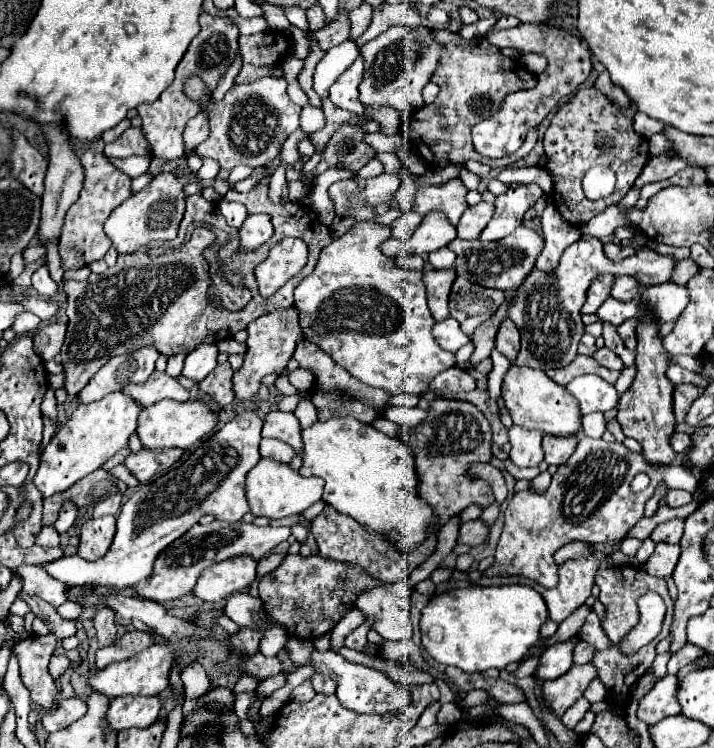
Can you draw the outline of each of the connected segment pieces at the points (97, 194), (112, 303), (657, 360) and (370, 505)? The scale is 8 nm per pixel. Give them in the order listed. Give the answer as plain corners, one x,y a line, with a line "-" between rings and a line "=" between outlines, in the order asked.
86,151
82,155
82,167
84,167
84,187
76,203
70,205
64,217
62,235
60,235
60,255
66,269
80,269
90,265
96,259
102,259
106,251
110,249
110,241
102,229
108,215
124,201
130,193
130,177
118,171
104,155
=
260,183
248,193
228,191
224,197
228,201
239,202
248,209
248,213
266,213
272,219
274,225
274,237
266,241
258,251
254,251
254,261
264,259
266,251
274,247
284,237
298,237
308,245
308,263
304,269
291,278
276,295
274,299
266,301
258,293
258,283
254,279
254,271
238,271
238,265
244,263
244,259
232,261
232,251
228,251
228,243
220,247
218,259
220,259
220,273
230,283
240,283
250,289
252,299
250,303
236,311
224,311
214,309
214,303
208,299
208,263
202,259
202,251
214,241
214,233
204,227
196,227
192,231
192,237
182,243
178,249
168,251
160,257
150,257
146,249
138,249
136,253
118,255
118,261
114,267
108,267
106,273
96,275
90,273
86,281
74,281
64,279
64,291
66,291
66,315
68,315
68,333
66,341
62,345
62,367
64,367
64,389
70,397
76,397
76,393
90,381
90,377
110,359
116,355
126,355
136,349
142,349
146,345
154,345
160,355
172,357
176,353
190,353
200,343
216,343
222,339
232,337
236,331
246,329
250,321
256,317
276,311
276,309
290,309
294,303
294,289
306,276
312,273
319,259
320,253
326,245
332,243
330,229
318,221
316,213
296,201
286,205
272,205
268,199
268,185
=
640,311
636,325
636,377
630,389
620,397
618,423
626,437
636,439
642,445
642,457
656,467
670,465
676,457
676,451
670,447
670,437
676,431
676,419
672,417
672,381
666,377
670,367
666,349
662,347
660,325
648,311
=
332,417
302,429
302,477
324,479
322,499
336,511
354,517
370,531
388,535
398,551
410,553
424,539
436,515
418,497
412,449
352,417

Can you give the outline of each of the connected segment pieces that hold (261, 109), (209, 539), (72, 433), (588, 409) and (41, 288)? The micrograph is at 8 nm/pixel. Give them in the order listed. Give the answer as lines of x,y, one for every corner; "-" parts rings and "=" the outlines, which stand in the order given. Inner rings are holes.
198,75
188,77
184,85
184,93
192,101
196,101
202,111
208,113
208,121
210,121
210,135
204,143
200,143
200,147
196,147
196,153
200,157
212,158
221,168
227,170
232,170
240,163
246,163
250,167
272,163
272,159
280,155
280,147
288,139
288,135
300,127
298,119
302,107
290,101
286,93
286,85
288,83
284,79
260,77
260,81
234,85
224,95
222,101
214,101
208,85
204,85
204,81
-
231,141
254,141
260,149
248,149
248,145
235,147
=
212,521
210,525
194,525
188,533
176,539
168,549
164,549
164,553
160,553
154,565
154,573
146,581
140,581
138,585
134,585
134,589
138,591
138,595
152,601
168,601
168,599
184,597
194,589
200,573
206,567
232,557
240,557
240,555
250,555
258,561
288,537
290,537
288,527
260,527
244,521
236,521
236,523
=
120,391
110,393
100,401
80,405
42,451
40,469
34,477
34,485
42,497
50,497
72,487
78,479
100,469
116,451
126,447
130,435
136,433
136,419
140,411
142,407
=
596,375
576,377
576,381
568,383
566,389
580,403
582,415
588,415
588,413
594,413
594,411
606,413
618,401
618,393
616,393
614,385
606,383
604,379
600,379
=
38,269
34,275
32,275
32,287
44,295
44,297
52,297
56,295
58,291
58,285
54,283
54,279
48,275
48,269

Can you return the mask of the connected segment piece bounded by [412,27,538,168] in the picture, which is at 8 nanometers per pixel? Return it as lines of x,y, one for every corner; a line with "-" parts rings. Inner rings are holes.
432,27
432,35
440,45
444,45
444,57
440,59
440,67
432,75
432,83
440,87
440,93
434,103
424,105
412,115
412,143
420,147
430,163
462,163
466,159
476,159
489,165
491,168
508,167
525,157
535,146
538,140
536,128
530,129
522,147
506,157
500,159
487,159
480,157
470,145
470,129
480,123
482,119
490,117
500,109
502,99
508,93
532,89
536,85
536,77
528,73
516,59
504,57
498,47
490,45
486,39
472,39
464,41
456,33
450,33
442,27
-
492,95
492,105
490,105
-
436,143
448,143
450,149
436,149

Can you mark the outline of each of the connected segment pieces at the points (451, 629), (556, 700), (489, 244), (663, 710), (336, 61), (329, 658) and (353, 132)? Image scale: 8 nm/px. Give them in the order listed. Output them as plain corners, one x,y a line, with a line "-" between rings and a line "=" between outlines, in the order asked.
528,585
466,587
432,597
422,609
420,631
424,649
442,665
454,665
464,673
490,667
502,671
508,663
518,663
538,643
540,625
546,619
544,599
=
574,665
568,673
554,681
546,681
542,685
542,699
544,705
556,715
562,717
568,707
572,707
588,687
588,683
596,677
596,669
586,665
=
520,225
512,235
500,239
500,241
480,241
480,239
454,239
448,243
448,249
456,253
456,273
460,277
468,277
468,281
476,281
476,285
484,285
490,289
500,289
500,291
510,291
520,287
520,281
528,277
528,273
534,269
534,261
544,247
542,237
=
666,675
662,677
638,703
636,717
646,725
654,725
668,715
678,715
680,705
676,701
678,677
=
350,39
340,43
340,45
336,45
336,47
332,47
330,51
326,51
326,55
316,65
316,71
314,71
314,91
322,99
326,99
330,85
338,79
340,73
344,73
354,63
354,59
358,55
360,55
358,47
=
314,651
312,653
312,665
316,667
316,673
328,675
334,681
338,681
338,691
336,697
338,701
346,707
352,709
356,713
368,713
368,715
386,715
386,713
394,713
406,705
410,705
412,697
410,691
406,689
406,685
392,681
386,673
358,665
358,663
350,663
346,661
342,655
334,653
334,651
=
340,125
330,137
322,153
322,161
310,173
304,173
302,183
312,187
314,179
330,167
342,167
342,169
350,169
352,173
358,173
358,169
362,169
370,159
378,155
364,141
364,135
366,131
360,125

